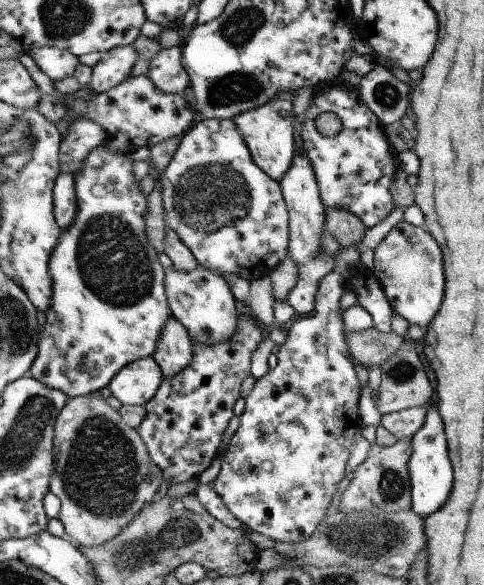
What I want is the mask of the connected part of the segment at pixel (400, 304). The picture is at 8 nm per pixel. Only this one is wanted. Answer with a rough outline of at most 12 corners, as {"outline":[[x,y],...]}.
{"outline":[[397,223],[372,272],[397,315],[427,329],[445,291],[441,249]]}

